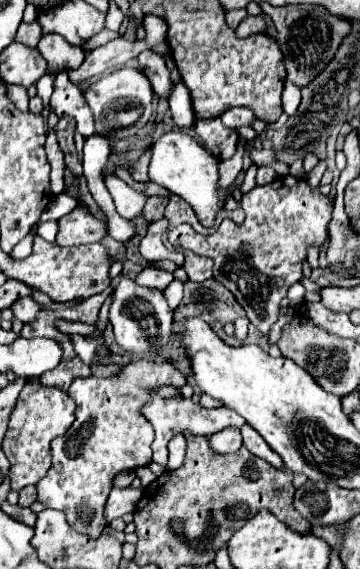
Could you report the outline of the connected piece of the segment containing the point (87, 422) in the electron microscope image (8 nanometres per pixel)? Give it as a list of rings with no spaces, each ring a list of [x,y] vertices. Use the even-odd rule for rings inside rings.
[[[138,359],[126,365],[118,375],[102,379],[102,377],[78,377],[72,381],[68,395],[76,401],[76,421],[72,427],[66,431],[66,435],[56,437],[52,441],[52,467],[46,473],[44,479],[36,485],[38,491],[38,501],[44,507],[58,509],[66,513],[68,525],[76,529],[78,533],[84,533],[88,537],[98,537],[102,529],[106,527],[104,523],[104,503],[108,499],[108,493],[112,489],[112,479],[128,469],[144,467],[152,461],[152,423],[140,413],[140,409],[150,401],[156,393],[154,389],[160,386],[173,386],[180,389],[186,384],[186,377],[180,371],[176,371],[170,363],[164,359]]]

